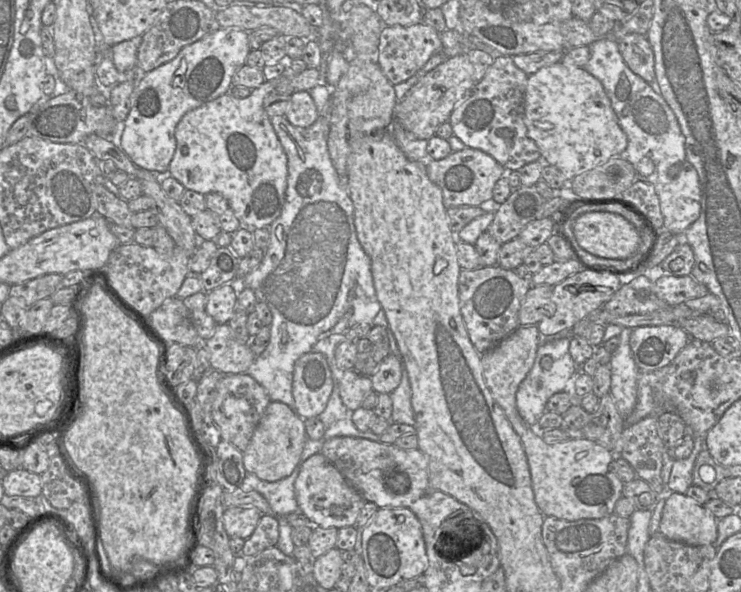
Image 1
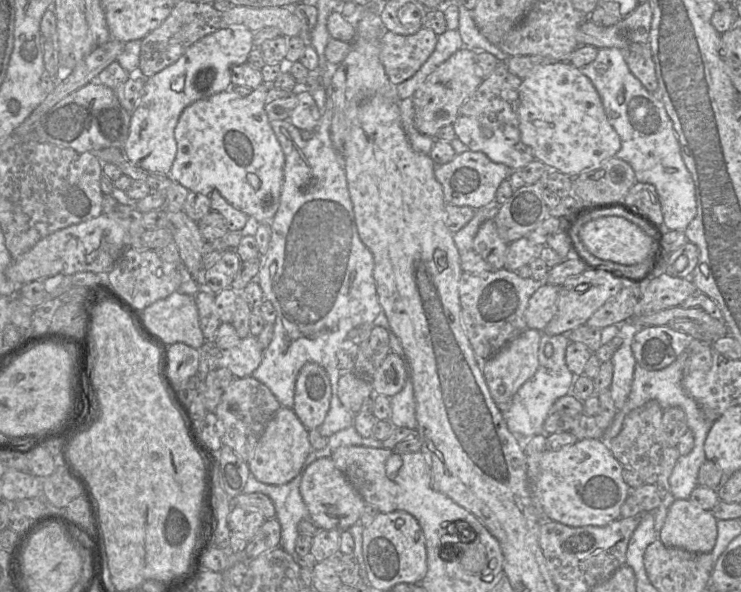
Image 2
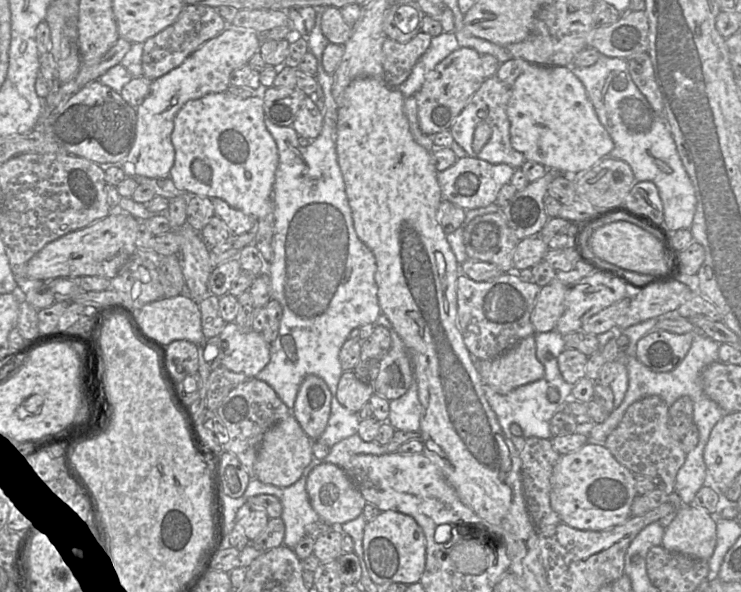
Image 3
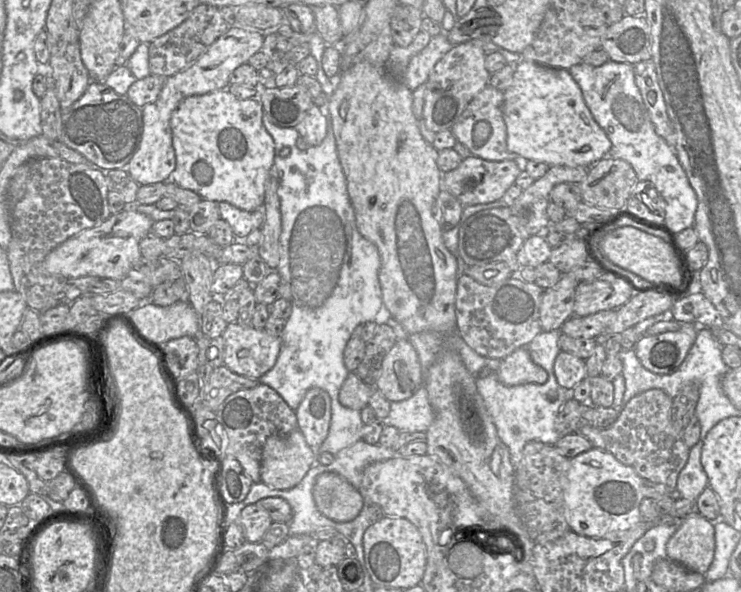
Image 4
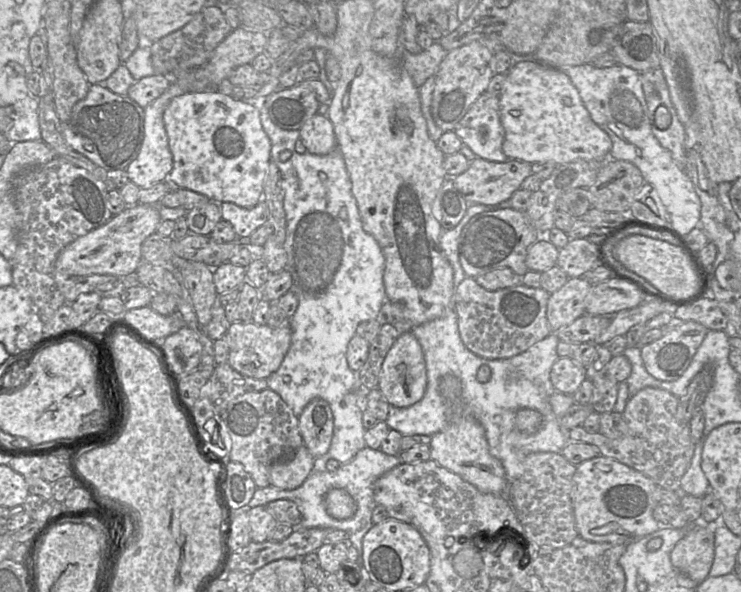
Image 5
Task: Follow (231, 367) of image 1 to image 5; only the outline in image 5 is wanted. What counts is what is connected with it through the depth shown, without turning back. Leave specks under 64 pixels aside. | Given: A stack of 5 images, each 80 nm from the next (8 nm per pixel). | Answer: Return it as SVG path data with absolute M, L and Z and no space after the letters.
M237 321L231 323L227 331L229 356L227 363L244 376L255 379L267 379L280 367L291 344L292 330L290 325L270 327L257 325L254 322Z

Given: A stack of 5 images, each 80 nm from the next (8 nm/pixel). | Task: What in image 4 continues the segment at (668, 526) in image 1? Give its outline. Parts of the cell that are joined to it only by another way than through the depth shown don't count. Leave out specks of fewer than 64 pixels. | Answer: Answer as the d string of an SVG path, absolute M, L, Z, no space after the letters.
M694 512L679 521L679 527L666 545L668 558L683 565L687 569L705 575L715 553L715 531L711 521Z

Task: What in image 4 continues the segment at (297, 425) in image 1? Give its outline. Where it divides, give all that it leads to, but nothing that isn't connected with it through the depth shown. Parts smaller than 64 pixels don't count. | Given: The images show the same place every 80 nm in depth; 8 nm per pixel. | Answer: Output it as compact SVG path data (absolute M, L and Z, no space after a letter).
M297 428L286 436L271 435L262 449L261 481L275 488L286 490L296 486L317 461L317 450L312 448Z

